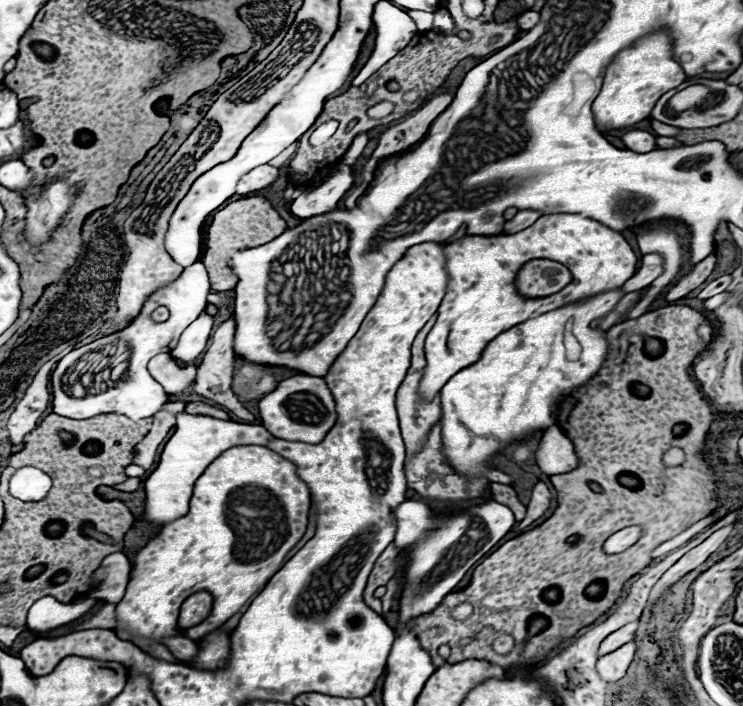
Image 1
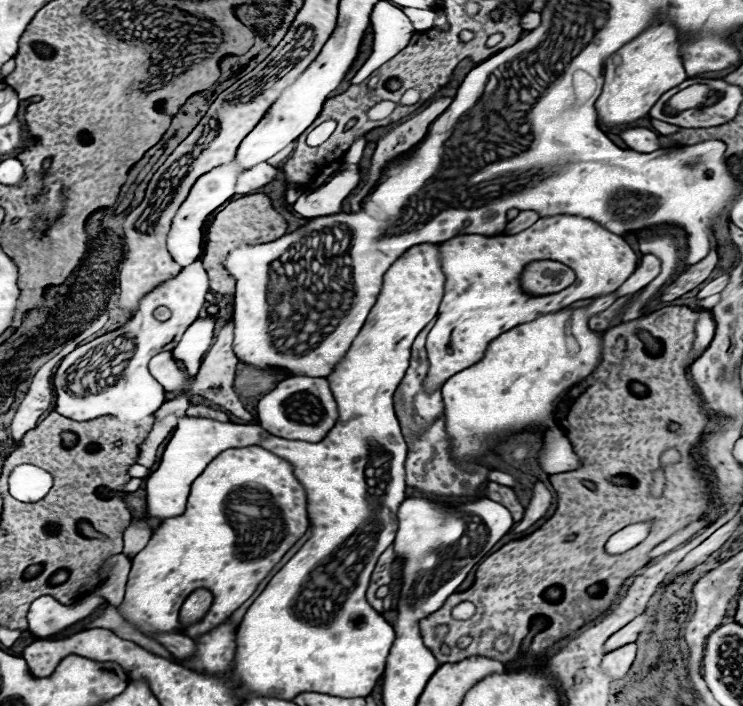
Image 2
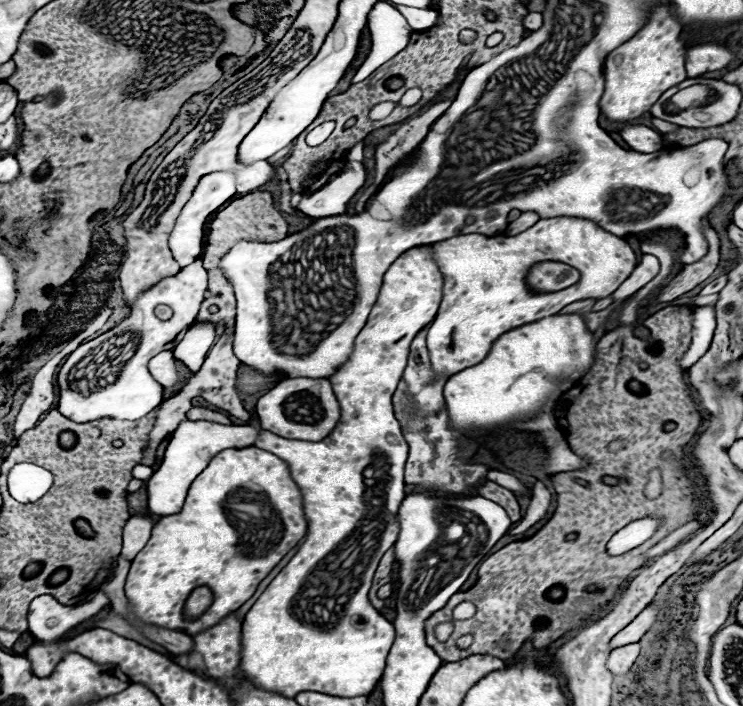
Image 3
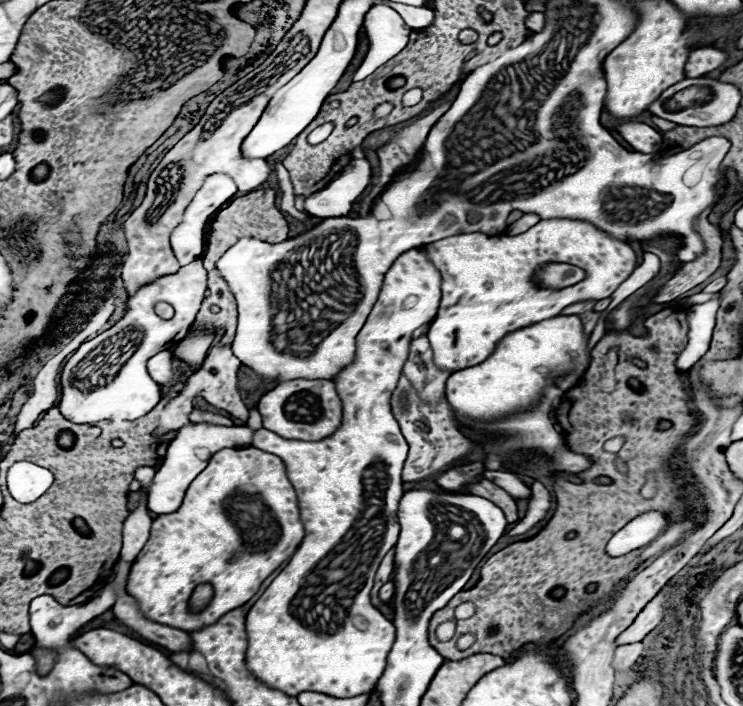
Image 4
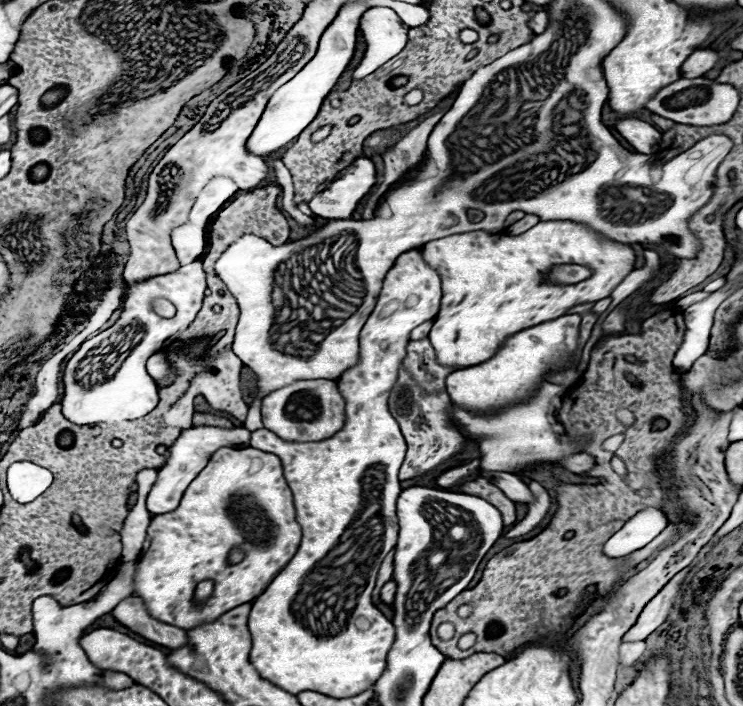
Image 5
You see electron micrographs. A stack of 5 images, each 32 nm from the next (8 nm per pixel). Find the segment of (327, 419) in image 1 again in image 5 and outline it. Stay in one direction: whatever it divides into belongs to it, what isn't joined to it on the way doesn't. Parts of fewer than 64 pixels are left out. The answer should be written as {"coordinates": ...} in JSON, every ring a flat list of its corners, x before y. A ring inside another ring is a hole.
{"coordinates":[[296,380,284,388,274,390,262,400,264,428,288,442,320,442,334,436,346,420,344,398,334,380]]}

